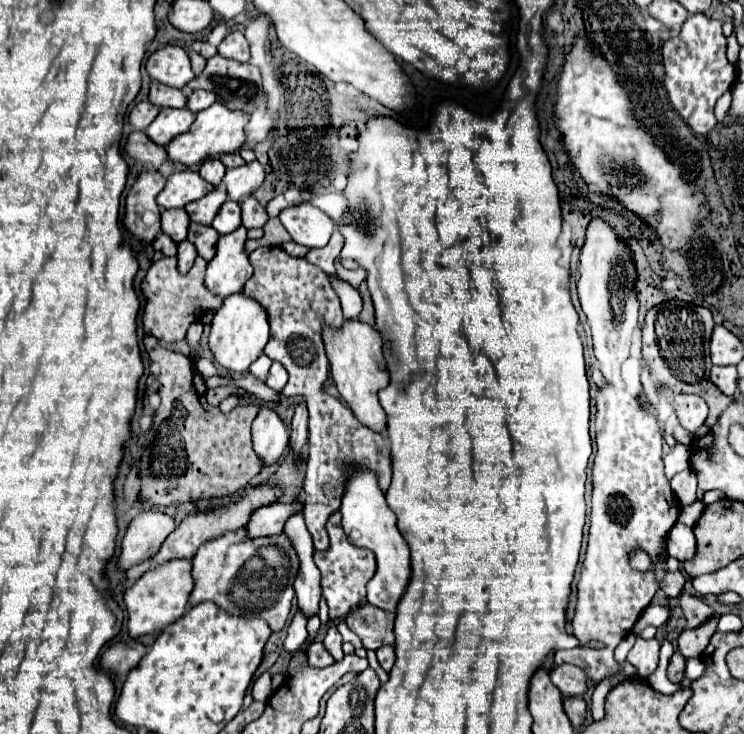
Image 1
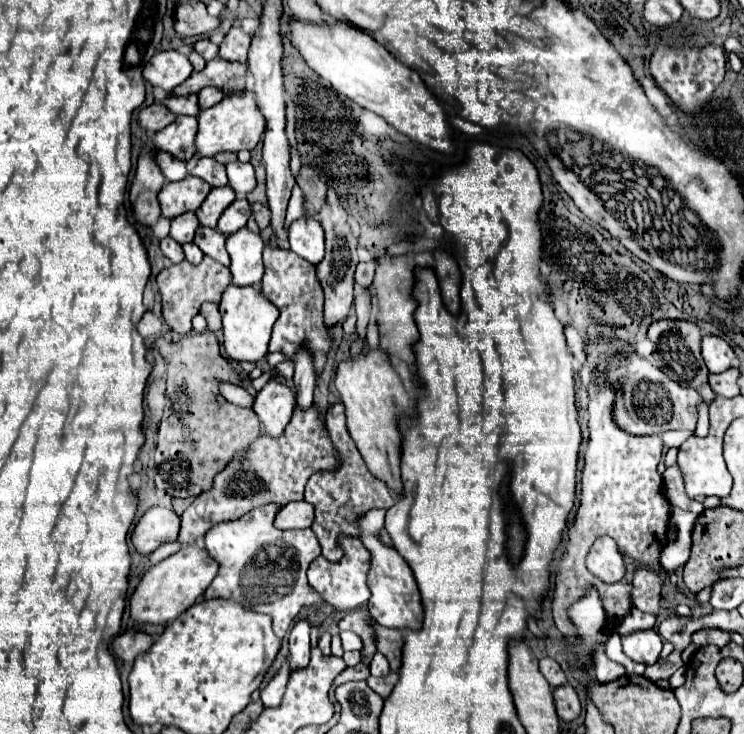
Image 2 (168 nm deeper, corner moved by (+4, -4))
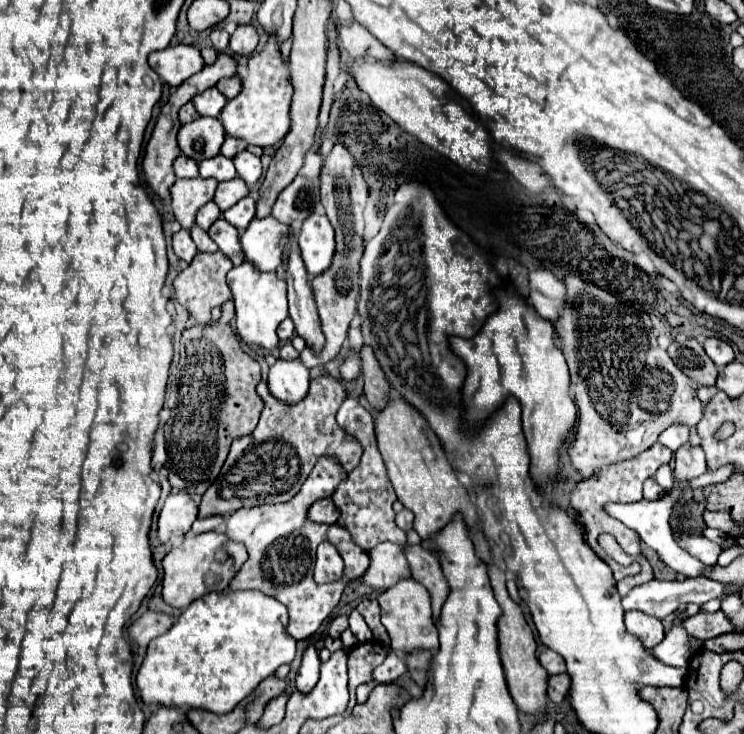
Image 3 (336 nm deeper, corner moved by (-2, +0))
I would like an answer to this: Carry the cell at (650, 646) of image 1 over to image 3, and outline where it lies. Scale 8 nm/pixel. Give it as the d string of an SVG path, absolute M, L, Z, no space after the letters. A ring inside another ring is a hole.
M628 612L626 618L624 618L624 624L626 624L626 630L636 636L644 648L654 648L656 644L662 642L664 638L664 626L658 618L652 618L652 616L644 616L642 612Z

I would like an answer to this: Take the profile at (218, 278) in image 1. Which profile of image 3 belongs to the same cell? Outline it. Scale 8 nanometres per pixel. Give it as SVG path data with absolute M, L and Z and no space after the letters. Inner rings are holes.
M254 218L246 232L240 236L240 246L244 250L246 262L250 262L258 272L274 272L282 262L282 250L286 248L288 226L280 224L276 218Z

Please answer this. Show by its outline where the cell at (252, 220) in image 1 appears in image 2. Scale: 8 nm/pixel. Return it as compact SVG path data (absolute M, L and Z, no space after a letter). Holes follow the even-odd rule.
M254 204L254 206L252 206L252 212L254 212L254 218L256 218L260 230L264 230L264 228L270 226L270 208L268 208L268 206L264 206L264 204Z

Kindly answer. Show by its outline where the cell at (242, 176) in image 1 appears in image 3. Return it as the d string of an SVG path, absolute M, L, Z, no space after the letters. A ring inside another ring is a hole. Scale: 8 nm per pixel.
M248 150L244 152L238 152L234 156L234 166L238 170L238 176L248 184L248 188L252 188L260 176L262 176L262 164L260 164L260 158L250 154Z

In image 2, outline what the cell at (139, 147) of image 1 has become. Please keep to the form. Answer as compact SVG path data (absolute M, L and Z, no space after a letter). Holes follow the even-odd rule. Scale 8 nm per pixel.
M158 152L156 160L158 160L166 180L182 180L182 178L186 178L186 164L184 162L176 160L174 156L170 156L166 152Z

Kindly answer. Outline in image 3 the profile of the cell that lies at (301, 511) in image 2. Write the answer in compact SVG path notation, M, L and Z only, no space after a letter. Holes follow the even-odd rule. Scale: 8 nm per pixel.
M330 498L316 500L308 510L306 510L308 520L314 520L318 524L334 524L336 522L336 506L332 504Z

